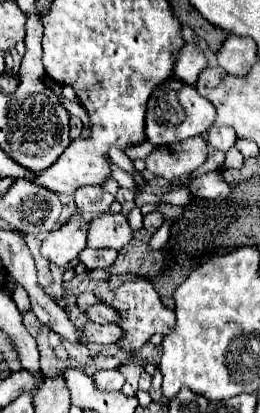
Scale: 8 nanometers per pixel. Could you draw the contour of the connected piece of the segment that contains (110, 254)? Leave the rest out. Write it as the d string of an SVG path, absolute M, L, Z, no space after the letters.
M84 248L82 252L80 252L80 256L78 256L80 260L82 260L82 264L86 266L86 268L90 268L90 270L94 270L94 268L108 268L108 266L112 266L114 262L116 262L116 258L118 258L118 252L116 250L92 250L92 248Z

